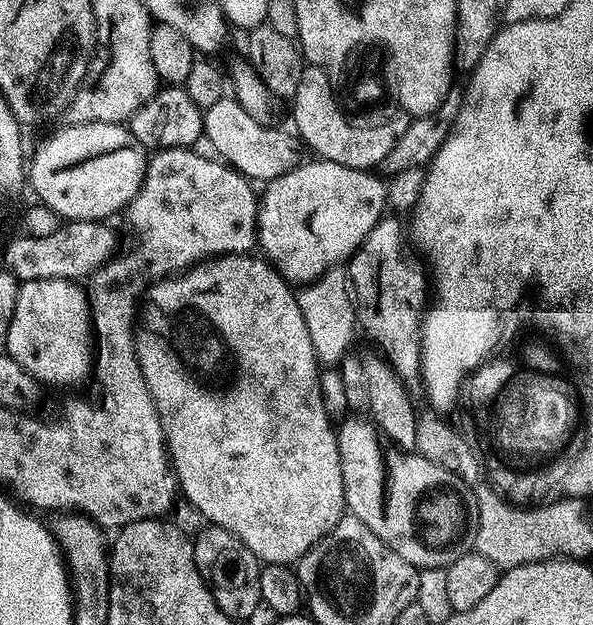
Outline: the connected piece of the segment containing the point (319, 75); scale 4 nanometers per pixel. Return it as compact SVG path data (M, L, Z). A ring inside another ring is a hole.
M307 65L301 71L297 91L289 101L291 113L295 116L296 130L294 129L294 132L302 144L304 141L315 152L312 154L316 158L341 163L341 167L374 170L381 163L381 159L385 159L385 155L393 151L397 139L405 131L405 127L409 127L412 118L399 111L388 125L367 125L364 129L359 125L354 125L339 110L340 98L336 90L331 88L327 74L324 69L319 69L316 65Z

